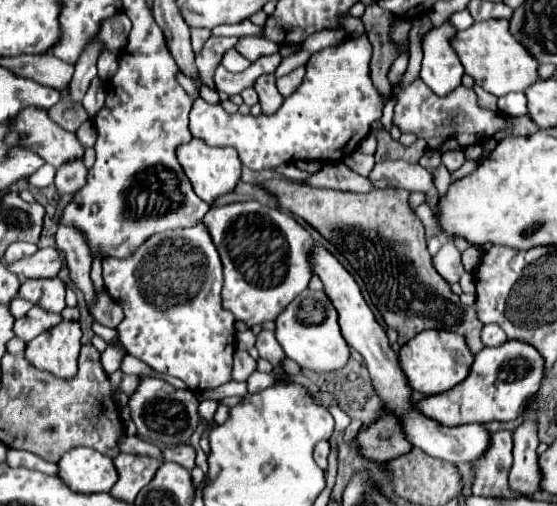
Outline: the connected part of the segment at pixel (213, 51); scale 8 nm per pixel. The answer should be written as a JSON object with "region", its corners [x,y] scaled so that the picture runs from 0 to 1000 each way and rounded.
{"region":[[[377,71],[363,99],[352,103],[352,130],[363,146],[363,162],[381,170],[381,138],[388,138],[388,130],[395,126],[399,119],[399,107],[409,99],[409,95],[420,95],[427,83],[427,75],[402,75],[402,71]]]}

